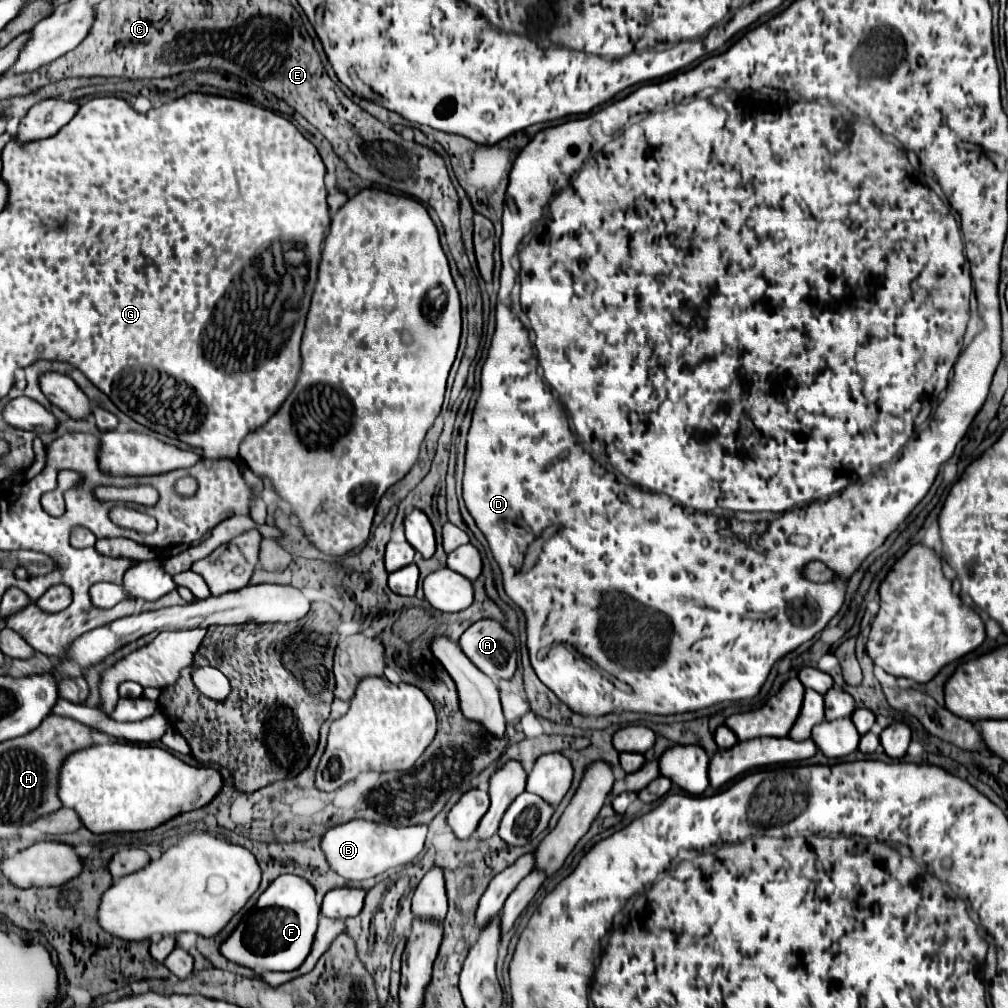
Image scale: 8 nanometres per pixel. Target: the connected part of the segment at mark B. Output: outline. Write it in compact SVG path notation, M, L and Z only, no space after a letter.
M349 820L325 832L321 838L321 850L333 872L347 880L367 880L383 874L389 868L409 864L425 844L427 826L393 828L387 824L373 824L369 820Z

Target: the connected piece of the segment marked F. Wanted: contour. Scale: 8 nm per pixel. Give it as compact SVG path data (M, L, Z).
M283 874L271 882L271 886L259 896L257 904L245 914L237 928L219 946L219 952L251 970L295 970L311 952L311 944L317 932L319 904L315 902L315 890L293 874Z

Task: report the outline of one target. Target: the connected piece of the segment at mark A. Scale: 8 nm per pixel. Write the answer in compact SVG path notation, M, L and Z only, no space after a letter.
M479 620L459 640L465 656L489 678L511 678L517 668L515 638L495 620Z

